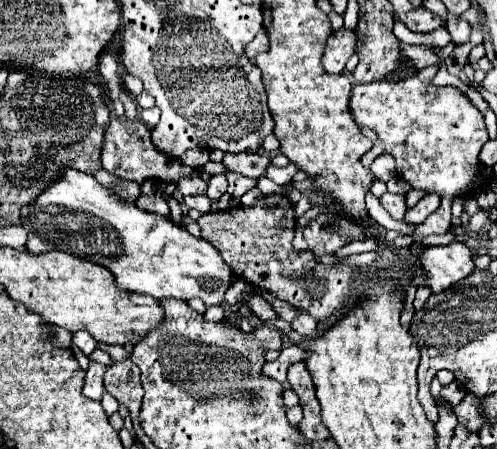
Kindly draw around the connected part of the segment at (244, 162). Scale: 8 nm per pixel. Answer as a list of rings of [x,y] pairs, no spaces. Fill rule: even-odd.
[[[239,152],[239,154],[225,154],[223,164],[225,164],[229,170],[239,172],[239,174],[243,174],[243,176],[259,178],[259,176],[265,176],[267,168],[271,166],[271,160],[269,160],[269,156],[263,156],[263,154]]]

